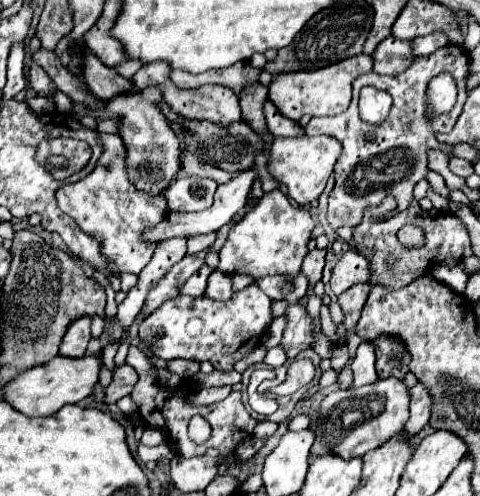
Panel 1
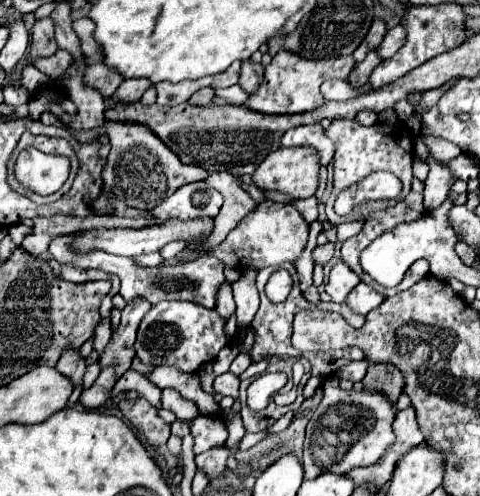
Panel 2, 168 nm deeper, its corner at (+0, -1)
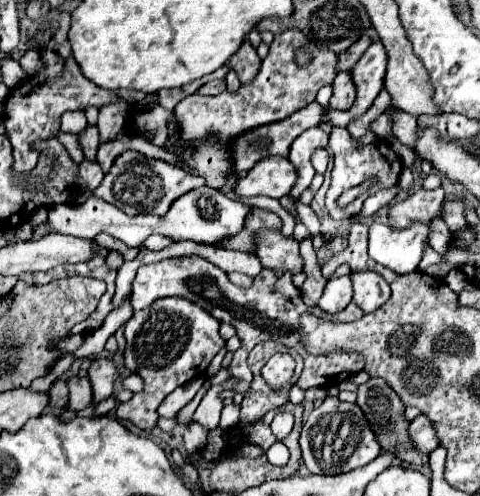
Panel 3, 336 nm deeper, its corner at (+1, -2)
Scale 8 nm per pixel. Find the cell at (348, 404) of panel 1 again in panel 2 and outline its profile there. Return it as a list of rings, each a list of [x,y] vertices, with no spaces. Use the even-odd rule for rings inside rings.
[[[339,376],[323,382],[323,398],[315,408],[303,444],[305,480],[313,480],[323,472],[345,474],[357,466],[375,464],[385,448],[395,440],[391,430],[395,418],[393,404],[381,392],[345,392],[339,388]]]

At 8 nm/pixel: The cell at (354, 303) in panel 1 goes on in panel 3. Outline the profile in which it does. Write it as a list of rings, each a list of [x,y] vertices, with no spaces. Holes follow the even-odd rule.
[[[372,271],[352,273],[354,303],[364,311],[372,313],[390,299],[390,285]]]

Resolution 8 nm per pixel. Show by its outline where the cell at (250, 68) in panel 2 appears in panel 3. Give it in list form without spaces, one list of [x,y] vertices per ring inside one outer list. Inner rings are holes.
[[[244,41],[242,49],[238,49],[238,53],[234,53],[234,57],[230,57],[228,61],[228,65],[236,71],[240,83],[248,83],[250,79],[254,79],[254,75],[260,71],[260,63],[262,61],[250,41]]]

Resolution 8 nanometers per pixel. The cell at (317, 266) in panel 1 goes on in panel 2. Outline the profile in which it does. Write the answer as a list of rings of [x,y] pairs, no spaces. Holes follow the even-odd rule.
[[[327,242],[327,244],[323,244],[323,246],[317,246],[317,248],[313,250],[313,262],[317,262],[317,264],[329,262],[331,256],[333,256],[333,250],[335,250],[335,244],[333,244],[333,242]]]

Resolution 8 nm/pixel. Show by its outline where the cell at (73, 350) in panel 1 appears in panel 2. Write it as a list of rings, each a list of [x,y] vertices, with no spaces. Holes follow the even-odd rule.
[[[67,348],[59,360],[59,364],[55,366],[59,374],[67,376],[73,382],[73,392],[69,396],[69,408],[73,408],[79,400],[79,394],[83,392],[83,374],[85,374],[85,360],[79,356],[77,350]]]

